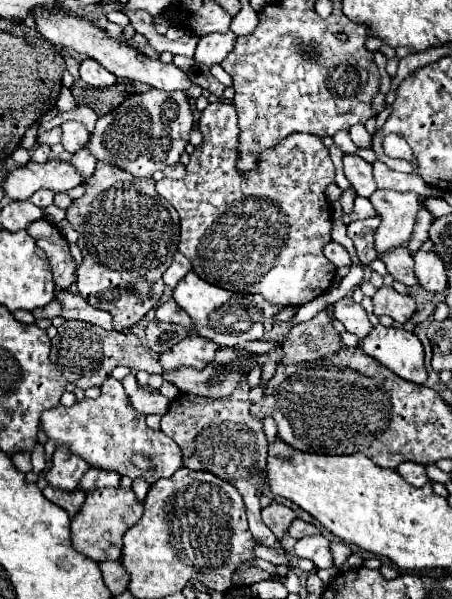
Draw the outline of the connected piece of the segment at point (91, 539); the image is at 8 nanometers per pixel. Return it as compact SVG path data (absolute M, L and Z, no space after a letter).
M104 487L86 493L86 501L72 519L72 545L78 553L90 557L96 563L116 561L122 557L122 535L134 527L142 517L142 503L132 489Z

